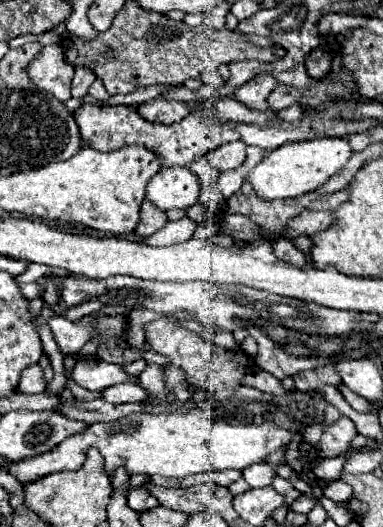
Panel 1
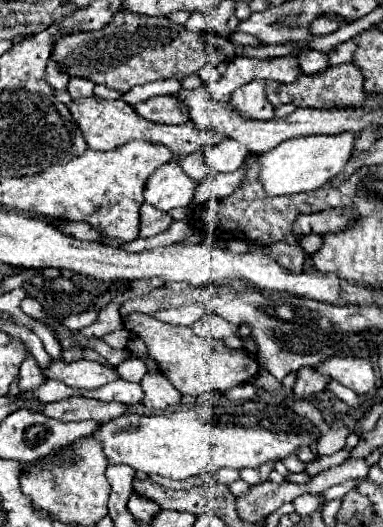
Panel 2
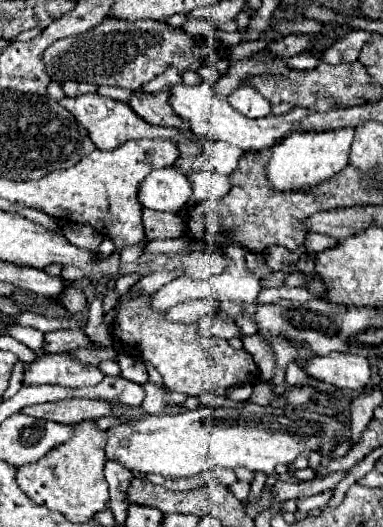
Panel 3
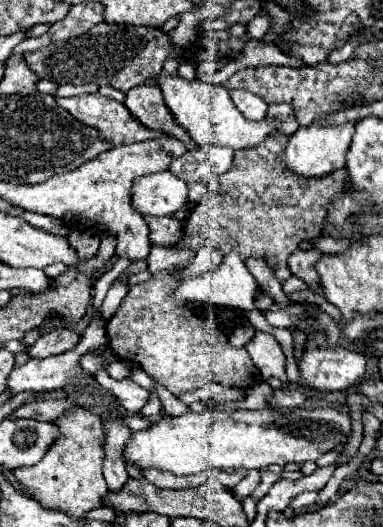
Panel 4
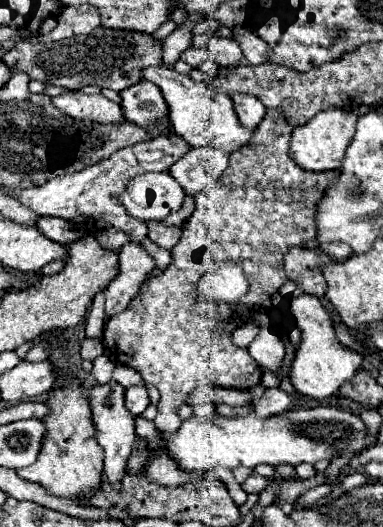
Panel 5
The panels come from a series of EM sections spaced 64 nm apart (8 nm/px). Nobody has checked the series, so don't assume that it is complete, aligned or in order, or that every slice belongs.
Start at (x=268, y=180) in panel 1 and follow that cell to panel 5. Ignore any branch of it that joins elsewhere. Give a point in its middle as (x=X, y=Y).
(x=320, y=146)

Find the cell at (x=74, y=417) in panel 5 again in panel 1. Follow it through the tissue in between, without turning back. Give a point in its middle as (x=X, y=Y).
(x=72, y=504)

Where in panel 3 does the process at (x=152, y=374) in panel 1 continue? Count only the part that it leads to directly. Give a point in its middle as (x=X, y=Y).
(x=157, y=400)

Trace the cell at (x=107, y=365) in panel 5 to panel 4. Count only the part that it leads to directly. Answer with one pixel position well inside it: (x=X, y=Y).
(x=132, y=396)

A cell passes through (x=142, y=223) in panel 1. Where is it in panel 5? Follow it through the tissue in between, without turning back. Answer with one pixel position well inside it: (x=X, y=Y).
(x=164, y=236)

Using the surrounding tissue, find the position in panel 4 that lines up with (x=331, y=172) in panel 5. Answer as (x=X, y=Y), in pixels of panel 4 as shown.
(x=331, y=172)

